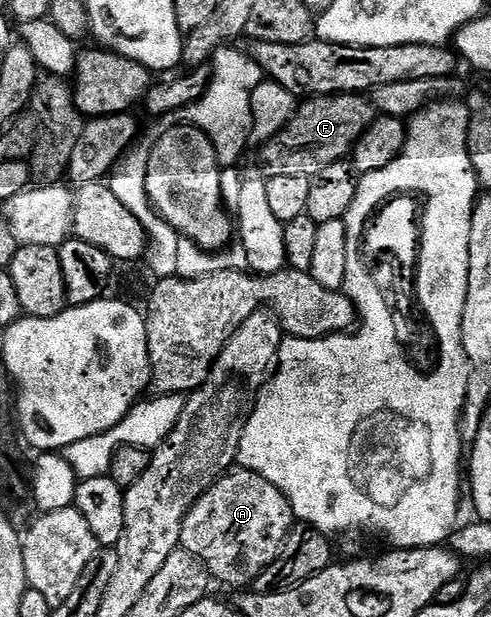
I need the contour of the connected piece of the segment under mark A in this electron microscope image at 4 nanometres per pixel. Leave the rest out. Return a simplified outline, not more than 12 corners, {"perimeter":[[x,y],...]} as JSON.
{"perimeter":[[234,469],[184,517],[180,547],[246,589],[295,526],[272,481]]}

